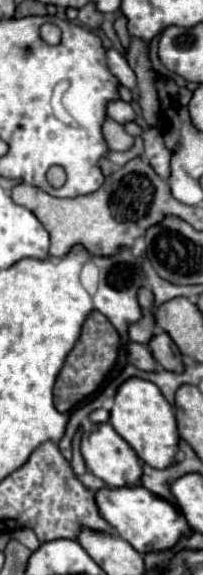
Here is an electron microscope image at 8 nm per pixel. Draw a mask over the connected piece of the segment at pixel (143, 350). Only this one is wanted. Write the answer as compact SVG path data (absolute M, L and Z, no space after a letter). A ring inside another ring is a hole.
M130 341L128 347L126 347L126 351L128 351L128 361L134 367L138 367L142 371L154 371L156 369L156 363L152 359L152 353L150 353L148 345L140 345L140 343Z

